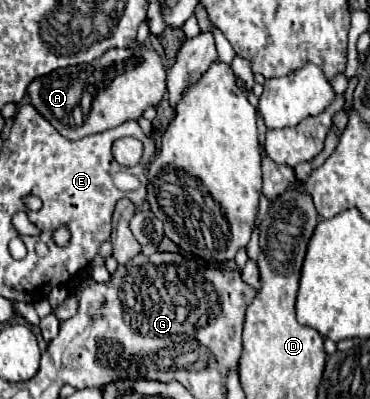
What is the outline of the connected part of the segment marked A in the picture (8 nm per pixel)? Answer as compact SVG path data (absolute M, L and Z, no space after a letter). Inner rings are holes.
M111 48L91 64L59 68L49 76L39 76L27 88L31 104L53 124L53 128L67 140L81 140L85 136L105 132L127 120L137 120L147 106L157 106L167 90L167 70L163 58L145 48L131 50ZM113 72L113 78L107 74ZM87 108L87 118L85 118Z

